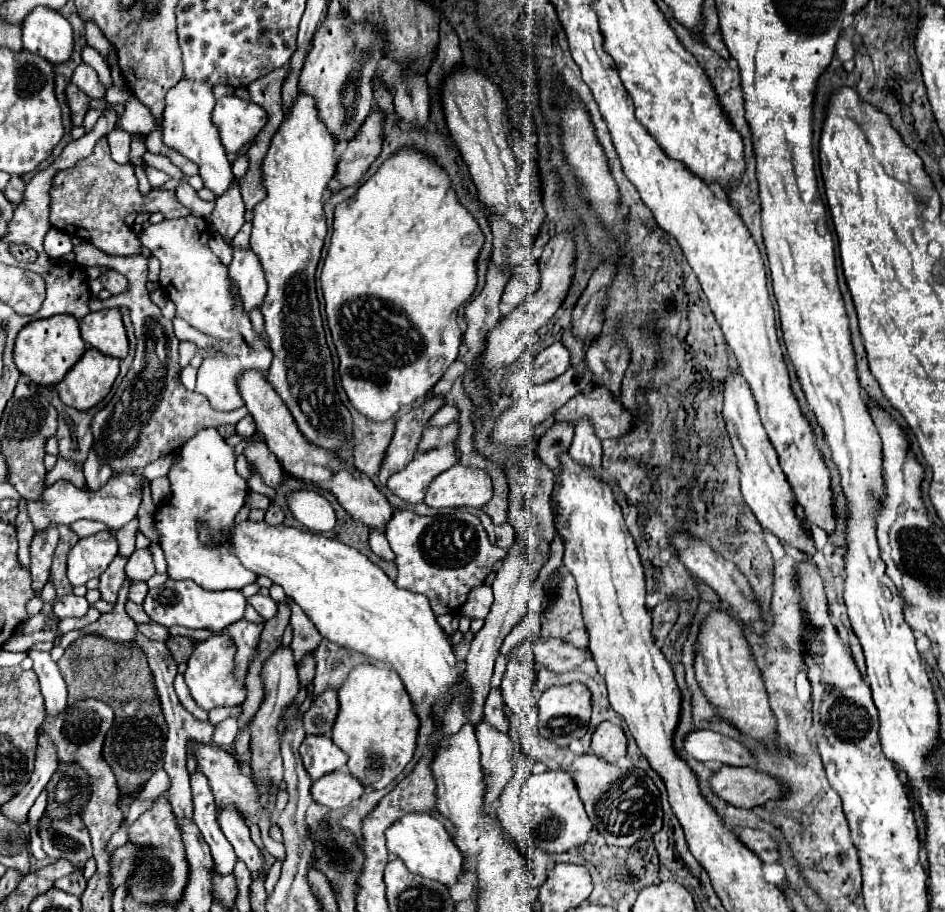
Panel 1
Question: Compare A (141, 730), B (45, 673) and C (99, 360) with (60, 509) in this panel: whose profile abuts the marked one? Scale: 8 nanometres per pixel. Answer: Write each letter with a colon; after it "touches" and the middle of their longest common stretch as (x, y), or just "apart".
A: apart
B: apart
C: apart

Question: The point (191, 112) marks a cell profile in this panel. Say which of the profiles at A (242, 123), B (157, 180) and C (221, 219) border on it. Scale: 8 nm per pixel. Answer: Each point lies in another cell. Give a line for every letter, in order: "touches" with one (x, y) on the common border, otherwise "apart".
A: touches (217, 127)
B: apart
C: touches (226, 190)

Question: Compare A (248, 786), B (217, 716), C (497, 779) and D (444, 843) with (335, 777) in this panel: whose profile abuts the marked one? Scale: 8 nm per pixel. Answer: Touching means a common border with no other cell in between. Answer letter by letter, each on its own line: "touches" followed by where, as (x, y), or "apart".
A: apart
B: apart
C: apart
D: apart

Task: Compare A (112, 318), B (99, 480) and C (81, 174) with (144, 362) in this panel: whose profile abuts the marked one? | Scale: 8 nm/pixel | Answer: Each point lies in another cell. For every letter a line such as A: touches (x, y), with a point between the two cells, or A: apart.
A: touches (105, 308)
B: touches (103, 460)
C: touches (106, 252)

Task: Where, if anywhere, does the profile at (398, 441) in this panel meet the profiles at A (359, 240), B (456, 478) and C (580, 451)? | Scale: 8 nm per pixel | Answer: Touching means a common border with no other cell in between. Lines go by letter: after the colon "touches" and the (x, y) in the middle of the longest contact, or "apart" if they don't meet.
A: touches (410, 407)
B: apart
C: apart

